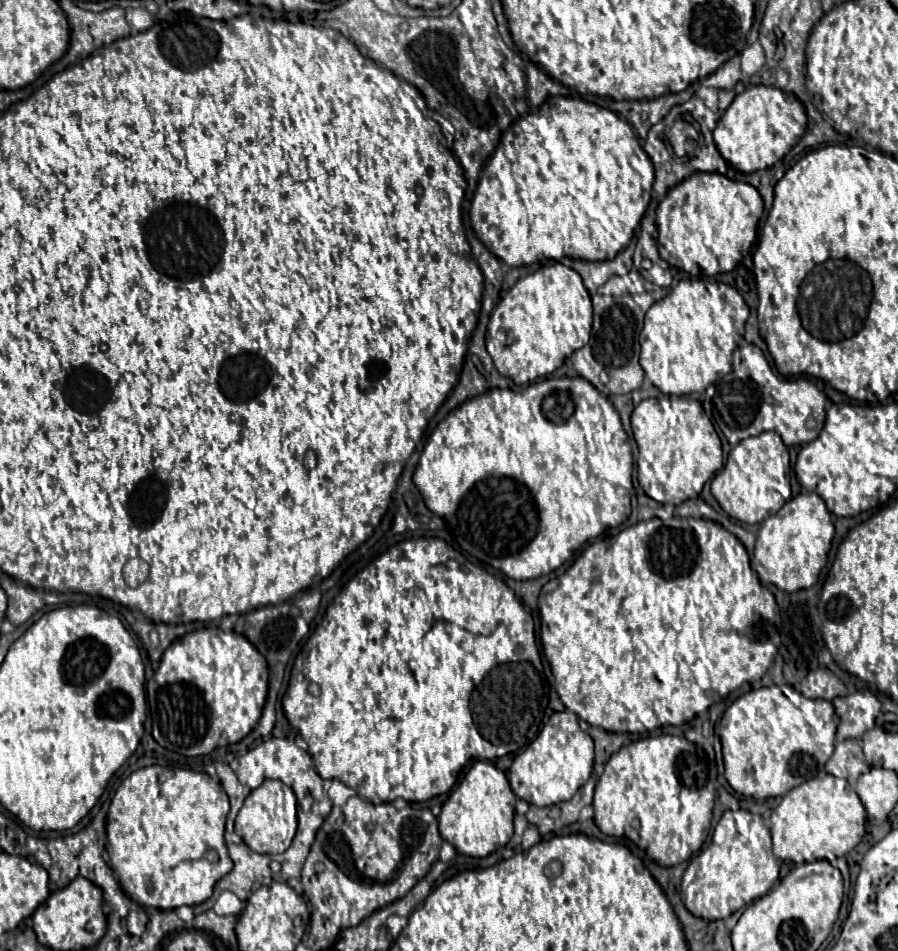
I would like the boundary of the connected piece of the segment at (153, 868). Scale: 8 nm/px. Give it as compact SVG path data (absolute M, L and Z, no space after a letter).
M150 766L150 768L140 768L140 770L132 772L132 774L118 786L106 818L106 850L108 854L110 854L112 872L114 872L116 880L120 882L122 890L124 890L134 902L138 902L138 904L142 904L142 906L152 906L152 908L162 908L162 910L172 910L172 908L178 908L178 906L194 906L194 904L200 904L200 902L208 900L208 898L212 896L214 884L216 884L222 876L226 876L226 874L230 872L230 868L232 868L232 860L230 860L230 856L228 856L224 839L226 818L229 810L230 803L226 792L222 790L222 786L220 786L218 782L214 782L205 772L194 772L194 770L186 768L169 768L162 766Z

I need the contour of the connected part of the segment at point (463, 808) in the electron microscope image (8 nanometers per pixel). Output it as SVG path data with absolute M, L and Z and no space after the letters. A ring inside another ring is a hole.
M476 762L444 802L442 812L438 816L440 834L446 842L454 844L454 848L460 854L472 858L484 858L512 838L514 804L516 804L516 796L510 790L506 774L490 762Z

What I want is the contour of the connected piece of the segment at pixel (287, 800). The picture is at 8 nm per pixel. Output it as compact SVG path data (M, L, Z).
M264 780L262 786L250 792L236 816L236 834L248 844L250 850L260 854L284 852L298 827L297 798L293 790L280 780Z

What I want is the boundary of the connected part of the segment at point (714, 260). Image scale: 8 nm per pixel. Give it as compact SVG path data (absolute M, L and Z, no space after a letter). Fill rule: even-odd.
M698 172L670 188L666 198L656 208L656 226L659 234L657 245L660 257L670 266L688 272L692 277L731 272L732 268L750 252L748 248L757 240L758 223L763 213L762 197L754 186L746 182L734 182L722 174Z

